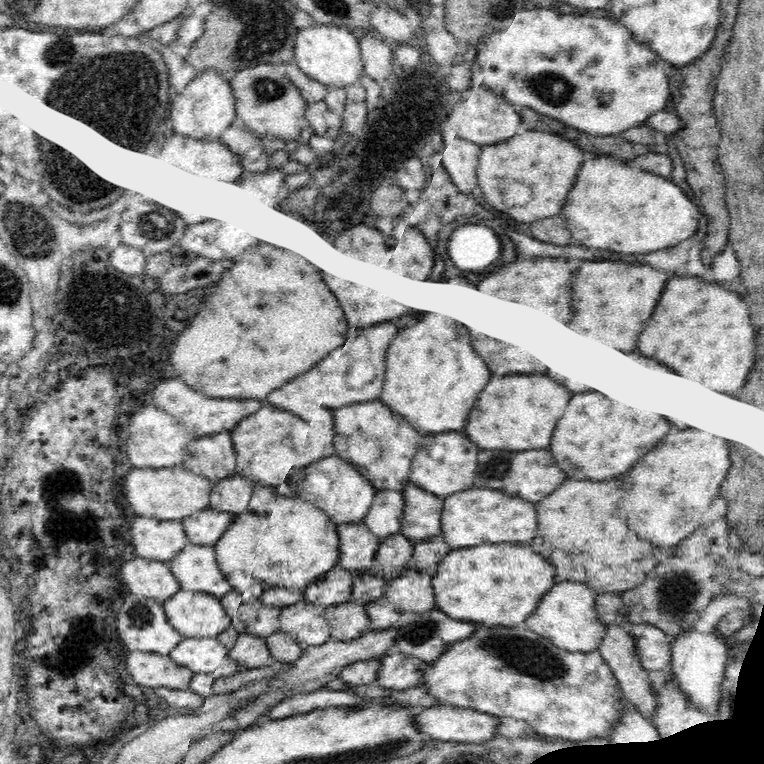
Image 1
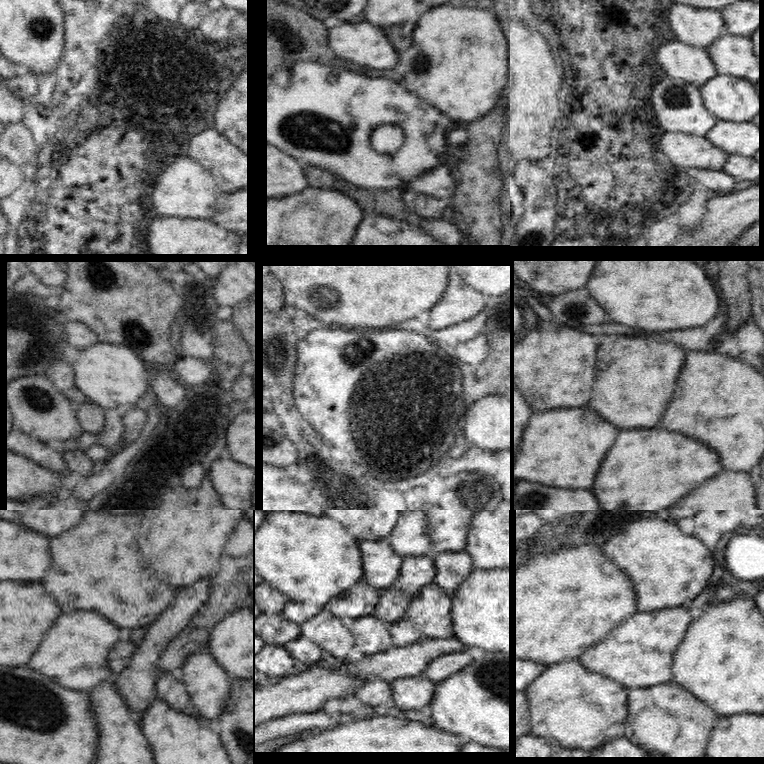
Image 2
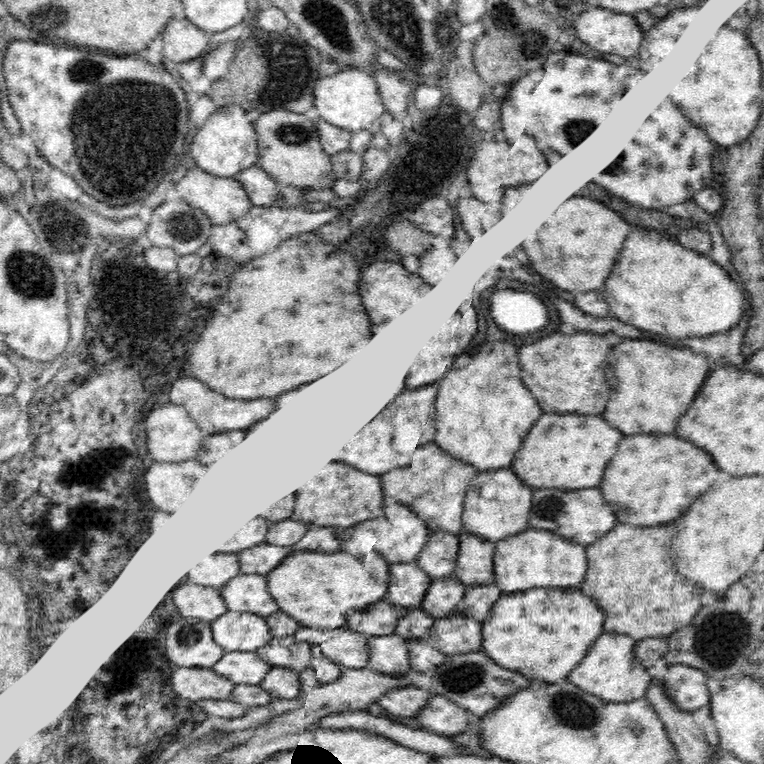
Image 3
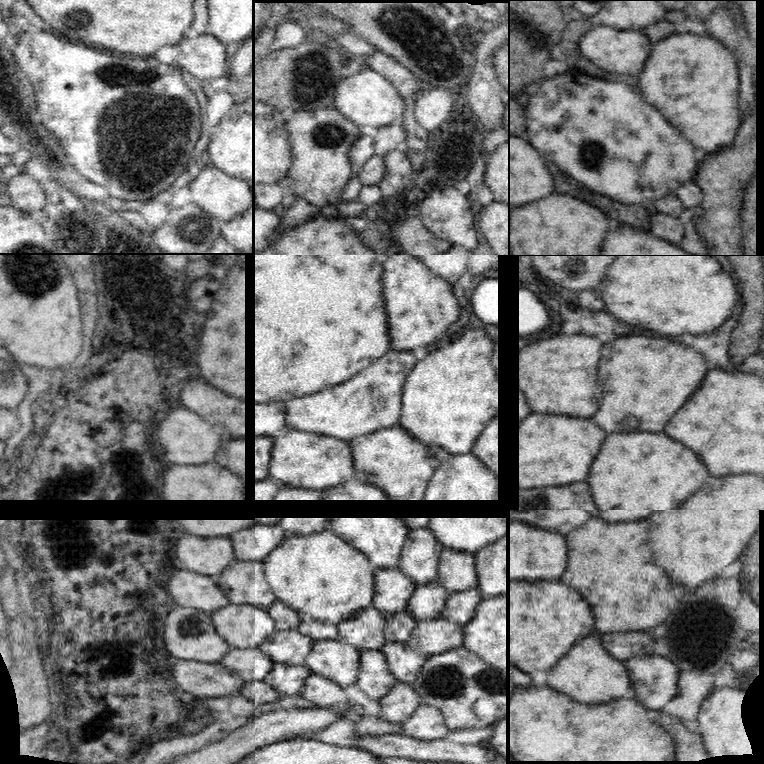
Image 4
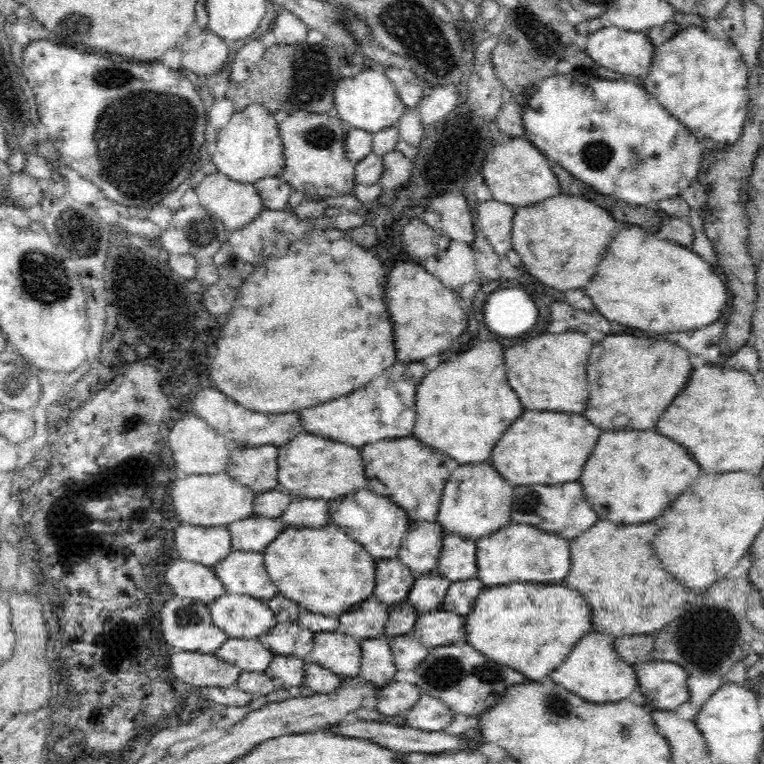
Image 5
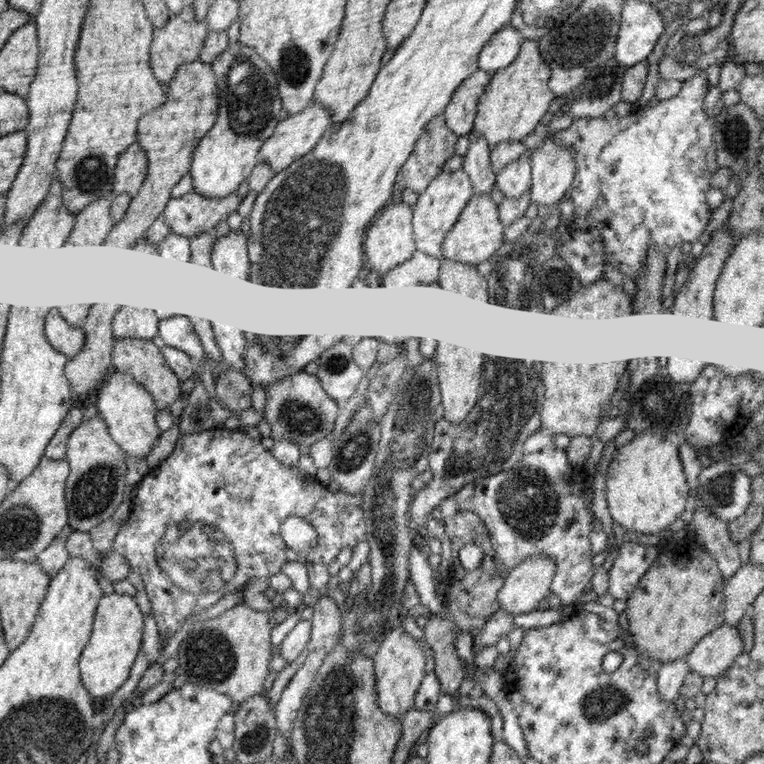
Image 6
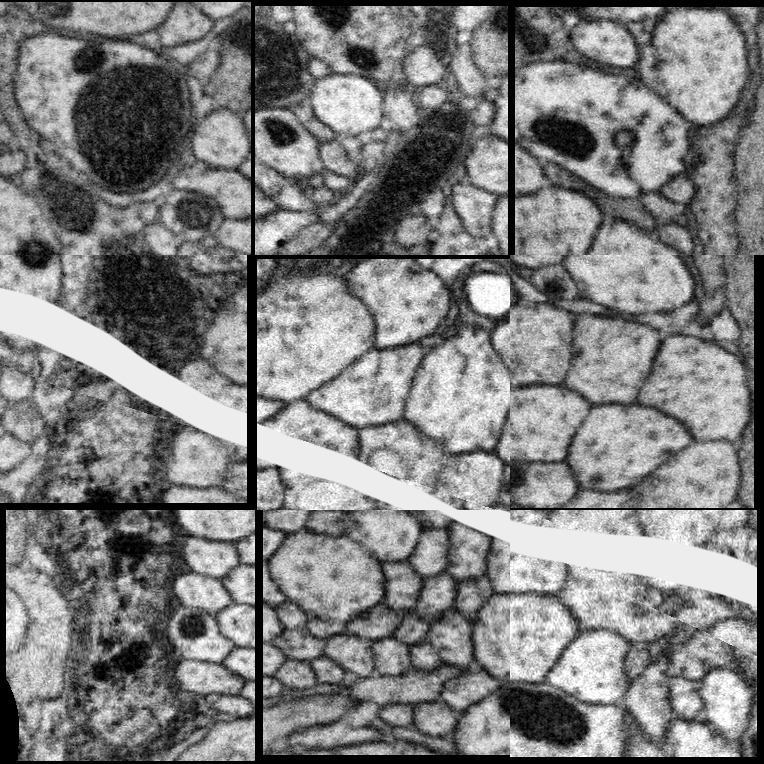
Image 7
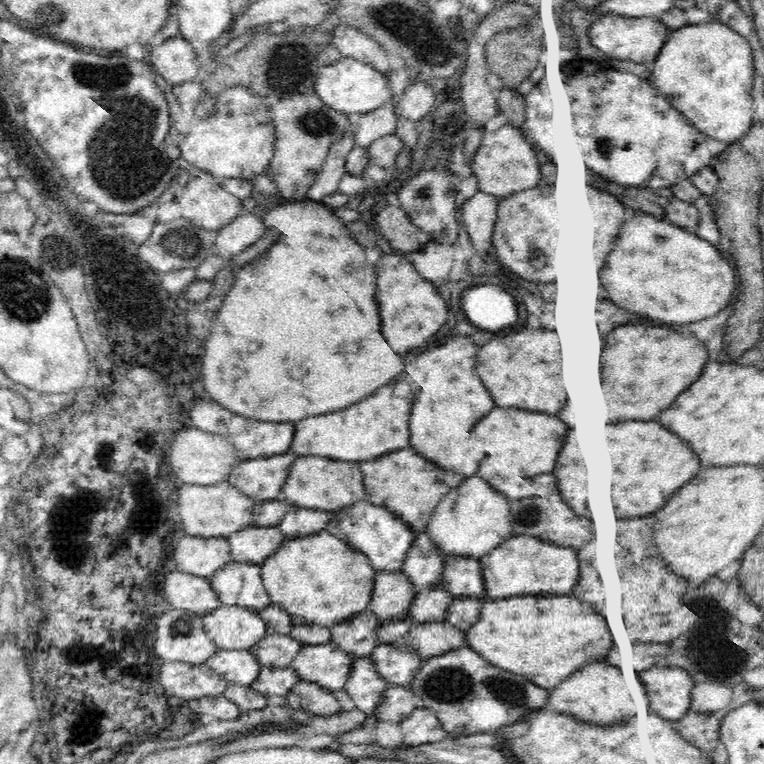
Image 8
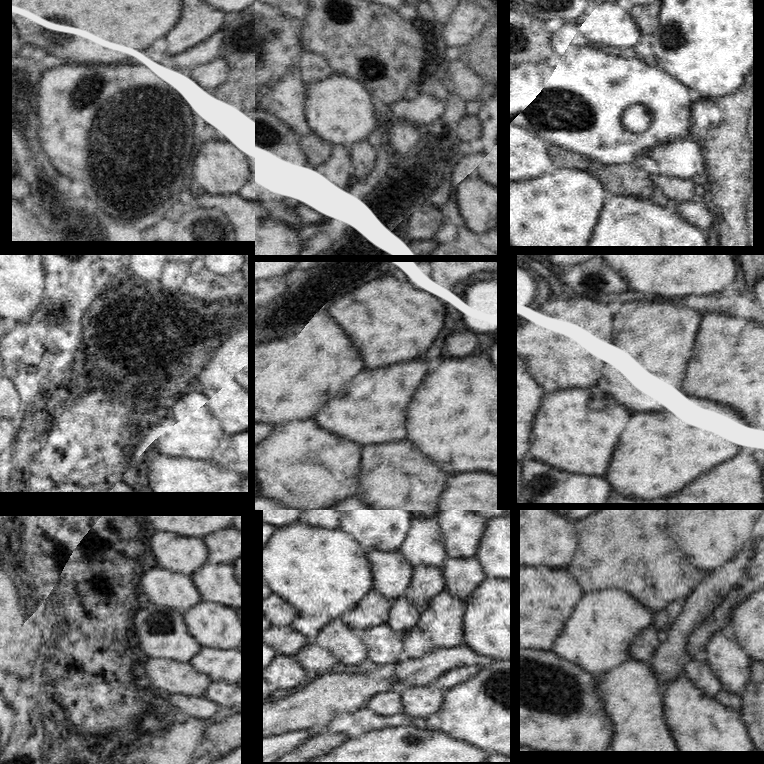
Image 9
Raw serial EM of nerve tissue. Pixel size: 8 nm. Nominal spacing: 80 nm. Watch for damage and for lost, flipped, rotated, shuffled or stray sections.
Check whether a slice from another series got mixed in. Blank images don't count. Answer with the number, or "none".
6

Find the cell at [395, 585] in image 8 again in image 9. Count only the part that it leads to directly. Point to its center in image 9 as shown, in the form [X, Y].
[392, 572]

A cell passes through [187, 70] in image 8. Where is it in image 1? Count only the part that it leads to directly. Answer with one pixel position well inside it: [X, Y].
[160, 5]

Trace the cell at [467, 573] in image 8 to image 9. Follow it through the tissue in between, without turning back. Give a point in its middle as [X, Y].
[462, 531]

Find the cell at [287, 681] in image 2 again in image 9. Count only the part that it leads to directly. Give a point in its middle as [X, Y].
[314, 707]

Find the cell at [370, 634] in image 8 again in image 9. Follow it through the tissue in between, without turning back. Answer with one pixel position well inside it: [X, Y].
[373, 609]

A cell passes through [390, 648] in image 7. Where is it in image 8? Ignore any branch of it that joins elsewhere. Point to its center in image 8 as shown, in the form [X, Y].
[365, 686]

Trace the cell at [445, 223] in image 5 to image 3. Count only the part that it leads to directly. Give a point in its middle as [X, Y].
[437, 216]

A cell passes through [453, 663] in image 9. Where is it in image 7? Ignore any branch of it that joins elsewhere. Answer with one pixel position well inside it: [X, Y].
[419, 685]

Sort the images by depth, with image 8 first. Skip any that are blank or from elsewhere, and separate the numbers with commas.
8, 4, 5, 3, 1, 7, 2, 9

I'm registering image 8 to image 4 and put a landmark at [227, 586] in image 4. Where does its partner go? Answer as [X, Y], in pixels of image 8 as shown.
[217, 587]

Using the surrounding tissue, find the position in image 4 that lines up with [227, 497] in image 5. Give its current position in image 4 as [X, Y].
[216, 487]

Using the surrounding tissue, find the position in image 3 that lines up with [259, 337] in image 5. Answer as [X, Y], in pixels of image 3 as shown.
[236, 327]

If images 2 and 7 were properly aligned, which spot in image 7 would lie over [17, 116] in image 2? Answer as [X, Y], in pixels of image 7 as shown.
[25, 387]

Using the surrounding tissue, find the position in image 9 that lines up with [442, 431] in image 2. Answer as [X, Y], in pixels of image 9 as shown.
[175, 169]

